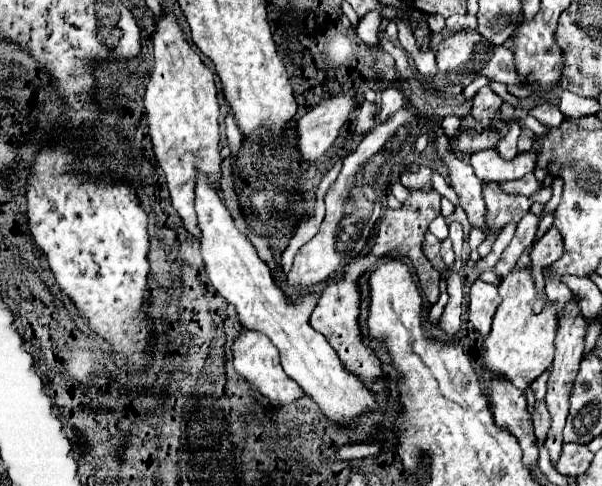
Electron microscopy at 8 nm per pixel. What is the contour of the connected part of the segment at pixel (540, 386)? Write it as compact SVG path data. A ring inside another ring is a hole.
M545 371L543 375L539 375L539 379L535 379L535 383L531 383L531 389L535 391L535 397L537 397L537 399L543 399L543 397L545 397L547 379L549 379L549 371Z

